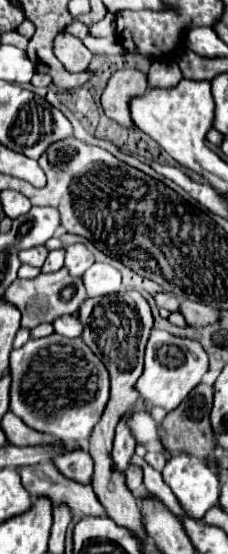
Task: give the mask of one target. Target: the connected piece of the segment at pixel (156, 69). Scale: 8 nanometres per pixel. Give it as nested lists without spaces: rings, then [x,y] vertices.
[[[155,60],[149,68],[149,86],[171,88],[181,80],[181,70],[176,61]]]

